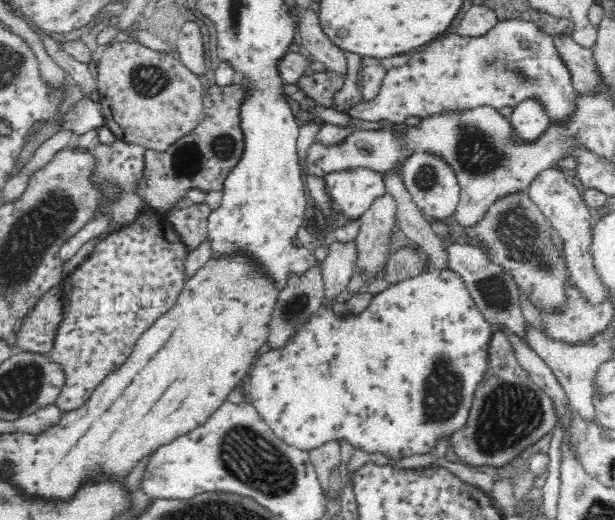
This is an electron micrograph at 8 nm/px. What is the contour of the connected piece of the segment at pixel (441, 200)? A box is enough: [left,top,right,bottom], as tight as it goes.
[402,154,460,221]

